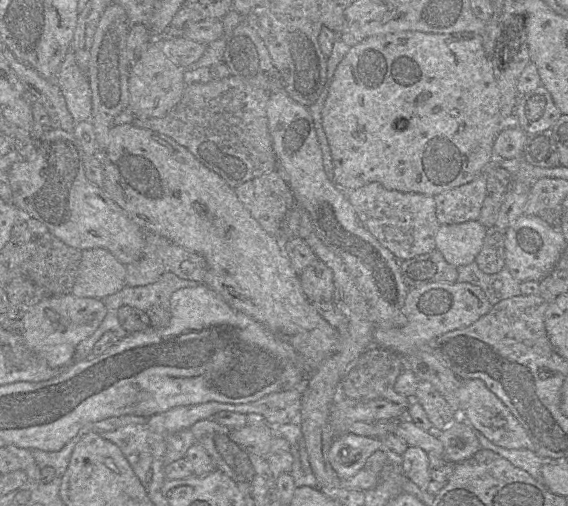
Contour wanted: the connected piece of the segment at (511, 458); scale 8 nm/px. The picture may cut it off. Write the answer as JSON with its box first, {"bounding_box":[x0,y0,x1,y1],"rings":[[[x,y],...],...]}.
{"bounding_box":[476,432,552,483],"rings":[[[476,432],[476,435],[482,449],[495,452],[496,454],[508,460],[515,467],[526,471],[534,479],[543,483],[541,466],[546,463],[546,461],[551,461],[552,459],[544,459],[528,449],[506,449],[493,444],[479,432]]]}

